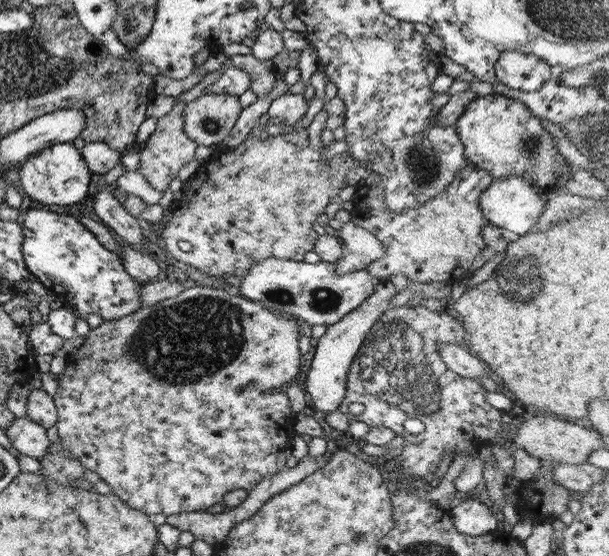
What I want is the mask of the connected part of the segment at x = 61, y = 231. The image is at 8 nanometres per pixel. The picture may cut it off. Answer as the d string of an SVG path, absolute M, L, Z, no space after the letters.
M30 208L24 217L24 221L22 221L22 225L24 227L21 254L26 269L65 307L78 313L80 319L85 320L90 313L96 313L96 315L100 315L103 321L112 321L129 313L134 313L141 307L139 293L142 285L134 281L124 271L121 259L114 252L104 249L96 237L76 220L76 217L56 214L42 208Z

